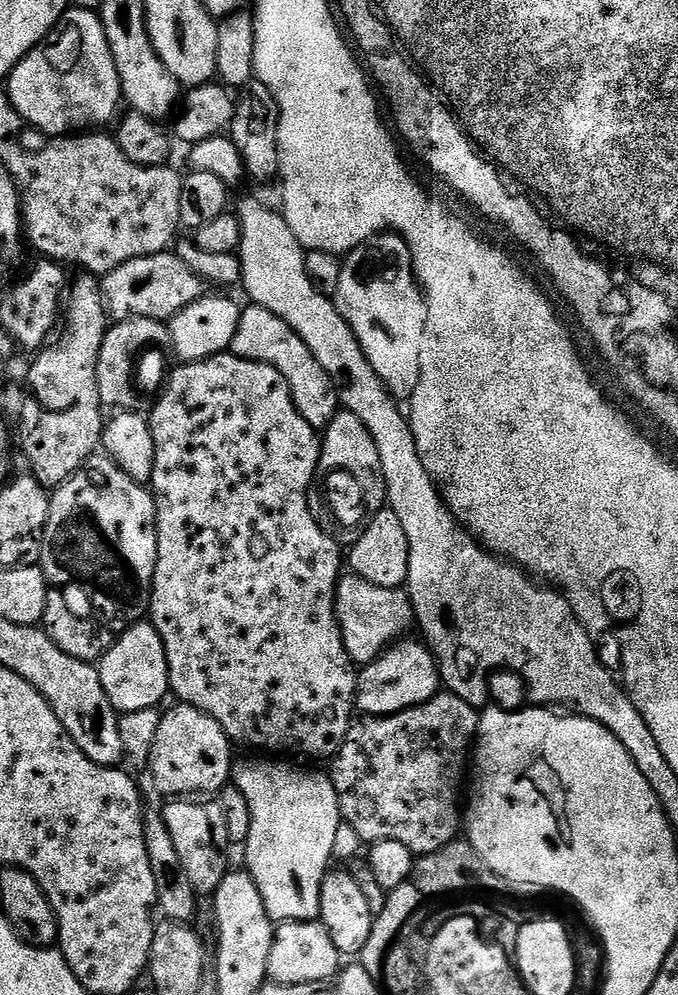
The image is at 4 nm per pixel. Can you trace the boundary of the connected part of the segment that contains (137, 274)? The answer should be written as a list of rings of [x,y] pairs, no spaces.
[[[171,251],[159,252],[153,256],[136,256],[132,260],[127,260],[121,264],[112,266],[105,276],[102,276],[102,287],[104,289],[104,307],[108,310],[108,315],[113,321],[128,320],[131,316],[141,316],[142,318],[154,318],[165,322],[171,321],[186,306],[190,306],[199,300],[206,292],[206,281],[197,276],[186,262],[182,262],[179,256]]]

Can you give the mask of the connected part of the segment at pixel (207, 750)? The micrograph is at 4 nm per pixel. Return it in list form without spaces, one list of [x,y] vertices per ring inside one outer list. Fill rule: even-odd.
[[[177,703],[175,707],[162,715],[162,726],[158,726],[158,734],[154,738],[147,771],[152,772],[152,780],[156,783],[157,790],[165,792],[165,797],[168,798],[188,798],[193,794],[200,794],[196,792],[219,793],[224,785],[229,783],[234,772],[232,741],[222,730],[222,726],[218,726],[218,722],[214,722],[214,718],[210,718],[202,710],[181,703]]]

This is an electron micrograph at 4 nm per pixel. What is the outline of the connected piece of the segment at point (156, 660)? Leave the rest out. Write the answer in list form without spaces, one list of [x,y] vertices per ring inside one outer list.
[[[136,622],[129,625],[124,634],[113,641],[110,650],[103,656],[98,667],[102,678],[103,689],[115,706],[117,713],[123,714],[134,710],[144,710],[159,707],[162,700],[169,695],[169,670],[166,662],[165,647],[161,636],[150,622]]]

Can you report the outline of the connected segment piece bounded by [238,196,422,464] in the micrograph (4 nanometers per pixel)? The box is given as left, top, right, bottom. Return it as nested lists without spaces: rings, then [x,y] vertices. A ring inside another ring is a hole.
[[[252,196],[246,197],[241,202],[238,215],[240,218],[238,259],[242,266],[242,289],[244,288],[245,294],[252,299],[249,301],[255,307],[270,310],[270,314],[282,318],[282,322],[286,322],[302,339],[302,342],[306,343],[306,348],[314,354],[314,358],[318,359],[318,364],[337,384],[341,407],[345,411],[357,415],[362,424],[366,426],[366,430],[370,431],[382,464],[422,464],[418,455],[417,443],[414,442],[411,423],[401,413],[399,401],[391,395],[377,371],[372,368],[357,336],[342,318],[342,314],[338,312],[333,301],[315,288],[309,272],[310,264],[304,261],[306,250],[298,242],[298,238],[294,238],[294,230],[290,230],[288,220],[285,217],[280,217],[274,209],[267,208],[262,201],[255,200]]]

